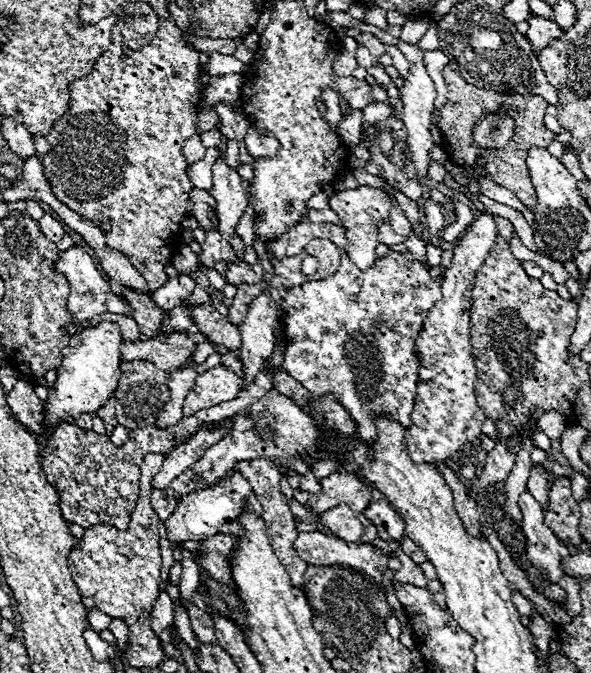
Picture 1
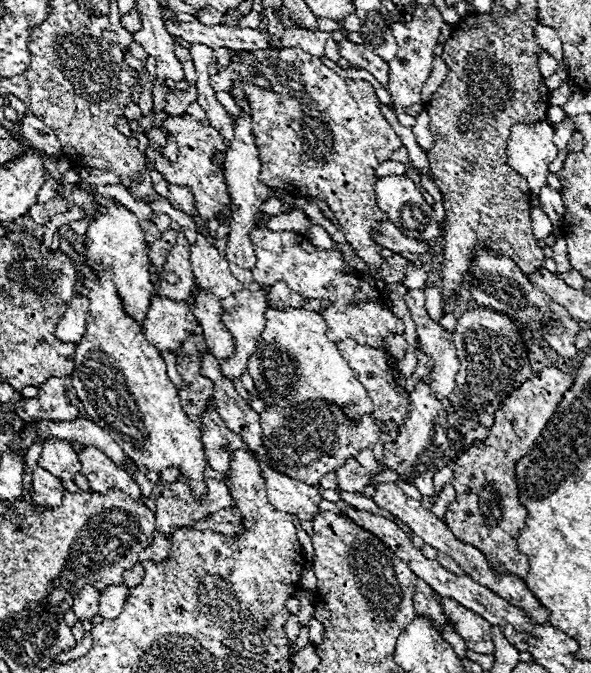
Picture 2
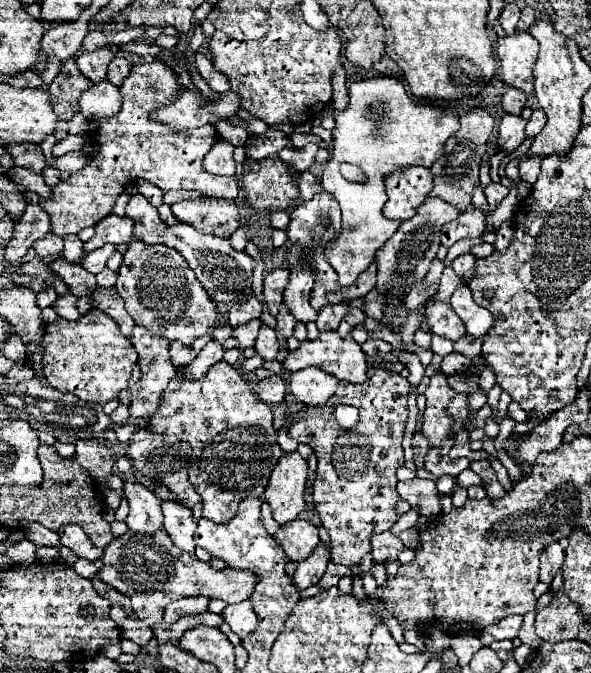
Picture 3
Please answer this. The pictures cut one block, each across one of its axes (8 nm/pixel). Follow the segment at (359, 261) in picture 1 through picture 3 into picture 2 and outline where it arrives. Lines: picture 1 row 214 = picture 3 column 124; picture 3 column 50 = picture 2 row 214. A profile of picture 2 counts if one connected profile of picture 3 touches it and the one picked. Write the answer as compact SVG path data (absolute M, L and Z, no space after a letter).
M302 48L258 50L258 90L244 90L252 108L252 132L260 150L260 182L274 190L284 190L294 198L314 200L326 218L346 236L348 244L368 268L382 264L382 246L374 240L374 222L388 220L376 204L374 184L378 182L376 166L386 162L402 146L400 136L380 112L380 100L366 80L338 76L322 64L320 58Z

